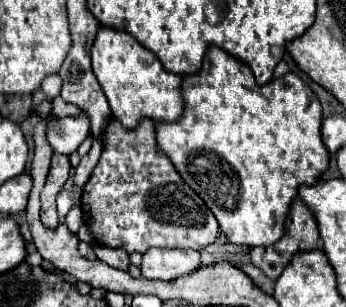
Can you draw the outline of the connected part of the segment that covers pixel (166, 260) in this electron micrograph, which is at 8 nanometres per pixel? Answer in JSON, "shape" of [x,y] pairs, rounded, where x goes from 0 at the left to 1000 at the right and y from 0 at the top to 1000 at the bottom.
{"shape":[[[434,808],[416,821],[405,879],[428,912],[497,912],[578,873],[578,827],[566,814],[468,814]]]}

